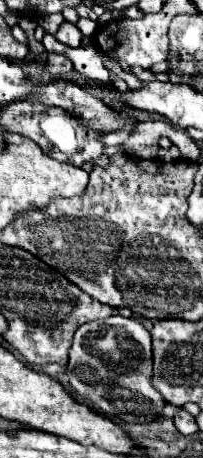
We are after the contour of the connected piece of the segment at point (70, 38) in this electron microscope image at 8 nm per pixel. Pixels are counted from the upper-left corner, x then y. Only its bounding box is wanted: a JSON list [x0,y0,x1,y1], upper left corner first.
[55,22,83,46]

